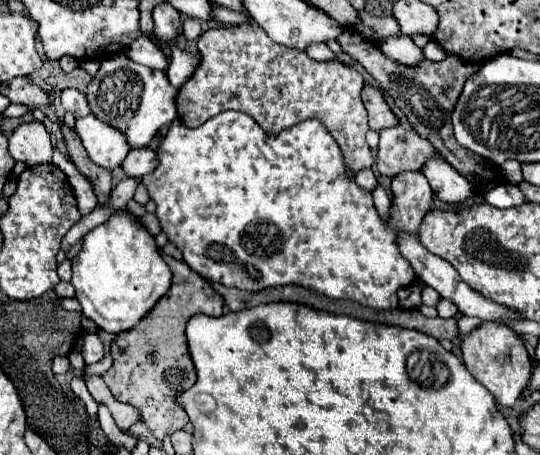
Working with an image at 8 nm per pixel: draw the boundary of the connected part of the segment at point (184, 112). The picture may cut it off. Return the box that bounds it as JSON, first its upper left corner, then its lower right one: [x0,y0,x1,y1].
[177,19,373,173]

